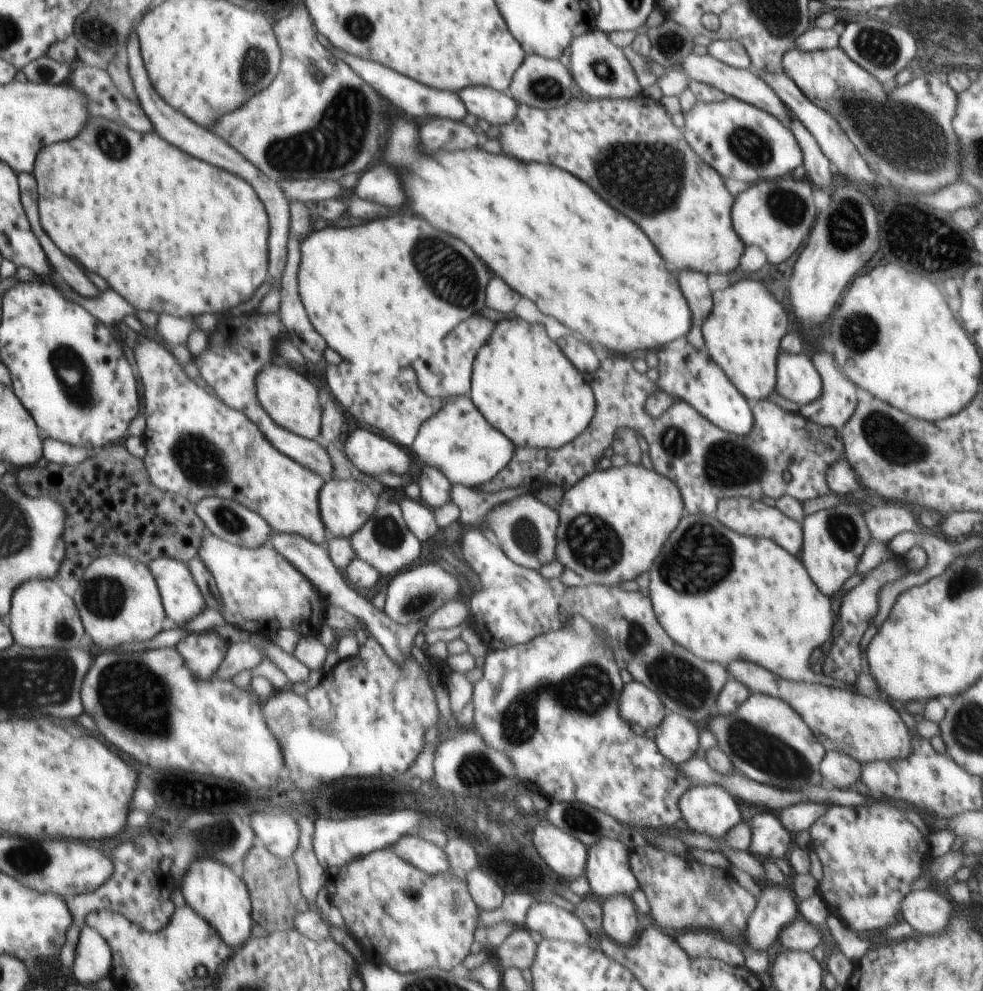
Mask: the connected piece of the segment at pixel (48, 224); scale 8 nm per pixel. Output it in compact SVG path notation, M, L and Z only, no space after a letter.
M89 116L85 129L76 138L40 149L32 175L37 182L39 219L42 228L52 242L66 256L78 260L80 266L102 276L135 309L150 310L156 314L166 312L166 314L176 317L198 316L204 312L222 314L222 312L228 312L230 308L250 300L254 290L260 288L264 284L264 280L269 278L268 232L270 232L271 224L268 222L268 213L264 210L265 204L258 198L254 187L237 174L223 168L216 168L216 166L212 166L212 163L202 162L199 158L186 154L156 133L139 133L123 124L102 117Z

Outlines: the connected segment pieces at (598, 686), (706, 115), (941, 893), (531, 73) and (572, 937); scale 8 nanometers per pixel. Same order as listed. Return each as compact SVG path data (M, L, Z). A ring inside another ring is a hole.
M574 617L573 621L570 621L570 626L538 635L525 645L490 652L488 656L485 656L482 670L482 678L473 684L473 697L471 700L474 704L474 730L478 731L486 744L504 751L512 759L520 784L528 789L538 790L550 801L578 801L579 803L587 804L613 816L618 822L635 828L644 828L656 832L656 829L667 828L680 820L679 798L686 792L686 789L694 786L694 783L679 774L678 765L660 754L654 739L647 738L644 735L635 735L630 729L630 725L625 720L622 720L618 710L619 696L623 687L620 668L611 648L607 645L607 634L604 634L603 630L591 625L585 618Z
M732 96L717 103L696 102L695 106L684 117L683 133L690 148L708 165L714 168L723 178L732 178L740 182L757 182L781 179L791 175L794 168L803 164L801 146L794 138L792 131L769 112Z
M927 887L922 890L909 892L901 902L900 920L908 922L913 930L920 935L937 935L942 933L953 917L953 905L946 899L945 890L942 888Z
M534 54L525 55L525 59L514 73L506 93L518 104L527 104L542 110L562 108L570 99L580 94L574 77L558 59L547 59Z
M550 902L532 903L526 911L524 928L538 932L543 938L588 945L591 933L568 910Z

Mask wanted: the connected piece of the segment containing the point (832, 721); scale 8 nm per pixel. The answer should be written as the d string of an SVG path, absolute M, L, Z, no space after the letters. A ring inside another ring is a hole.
M743 660L732 661L726 669L751 693L764 693L788 702L827 751L842 751L860 764L876 760L898 761L911 755L913 737L898 711L888 701L817 683L786 681L757 664Z

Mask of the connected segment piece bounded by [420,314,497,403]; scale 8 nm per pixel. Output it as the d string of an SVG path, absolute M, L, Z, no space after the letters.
M472 315L470 318L463 320L454 332L450 332L448 338L448 346L442 346L442 354L440 362L428 362L428 368L420 368L420 376L424 380L424 388L427 395L438 399L441 403L448 400L451 396L468 395L471 389L471 374L473 371L473 362L478 351L488 342L491 332L497 327L497 324L482 315Z

